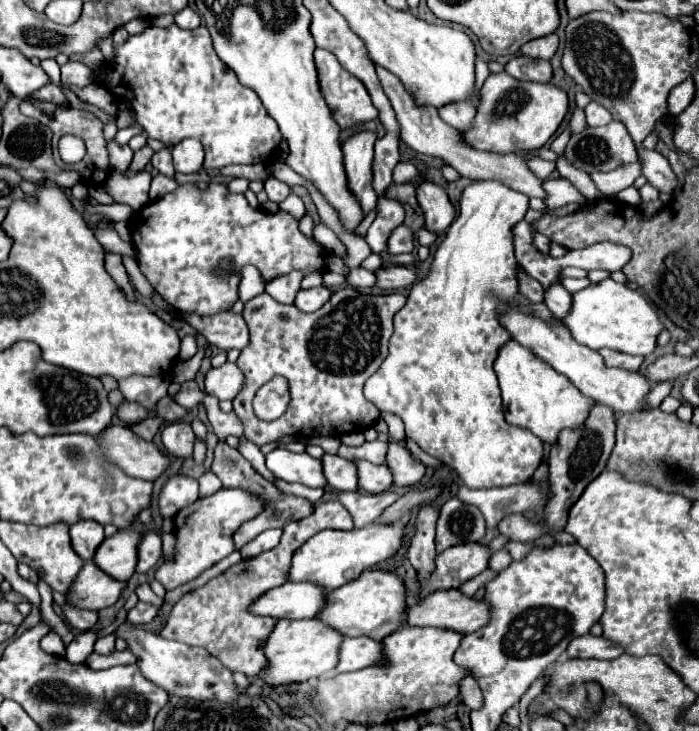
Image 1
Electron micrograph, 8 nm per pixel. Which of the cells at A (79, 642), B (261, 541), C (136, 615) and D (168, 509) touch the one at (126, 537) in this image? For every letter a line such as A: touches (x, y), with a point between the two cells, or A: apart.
A: apart
B: apart
C: apart
D: apart

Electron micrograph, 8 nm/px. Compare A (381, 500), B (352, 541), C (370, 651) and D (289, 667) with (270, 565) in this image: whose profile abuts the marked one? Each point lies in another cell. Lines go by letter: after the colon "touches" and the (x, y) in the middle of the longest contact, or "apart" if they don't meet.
A: touches (343, 506)
B: touches (308, 539)
C: apart
D: touches (263, 651)

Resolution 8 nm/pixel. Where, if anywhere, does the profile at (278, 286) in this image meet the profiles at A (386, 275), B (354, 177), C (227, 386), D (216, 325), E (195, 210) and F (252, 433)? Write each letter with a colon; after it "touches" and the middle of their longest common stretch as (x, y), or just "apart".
A: apart
B: apart
C: apart
D: apart
E: touches (286, 273)
F: touches (276, 300)

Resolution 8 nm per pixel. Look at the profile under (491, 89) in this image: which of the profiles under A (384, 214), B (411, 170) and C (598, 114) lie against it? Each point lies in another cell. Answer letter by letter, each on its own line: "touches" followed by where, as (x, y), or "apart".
A: apart
B: apart
C: apart

